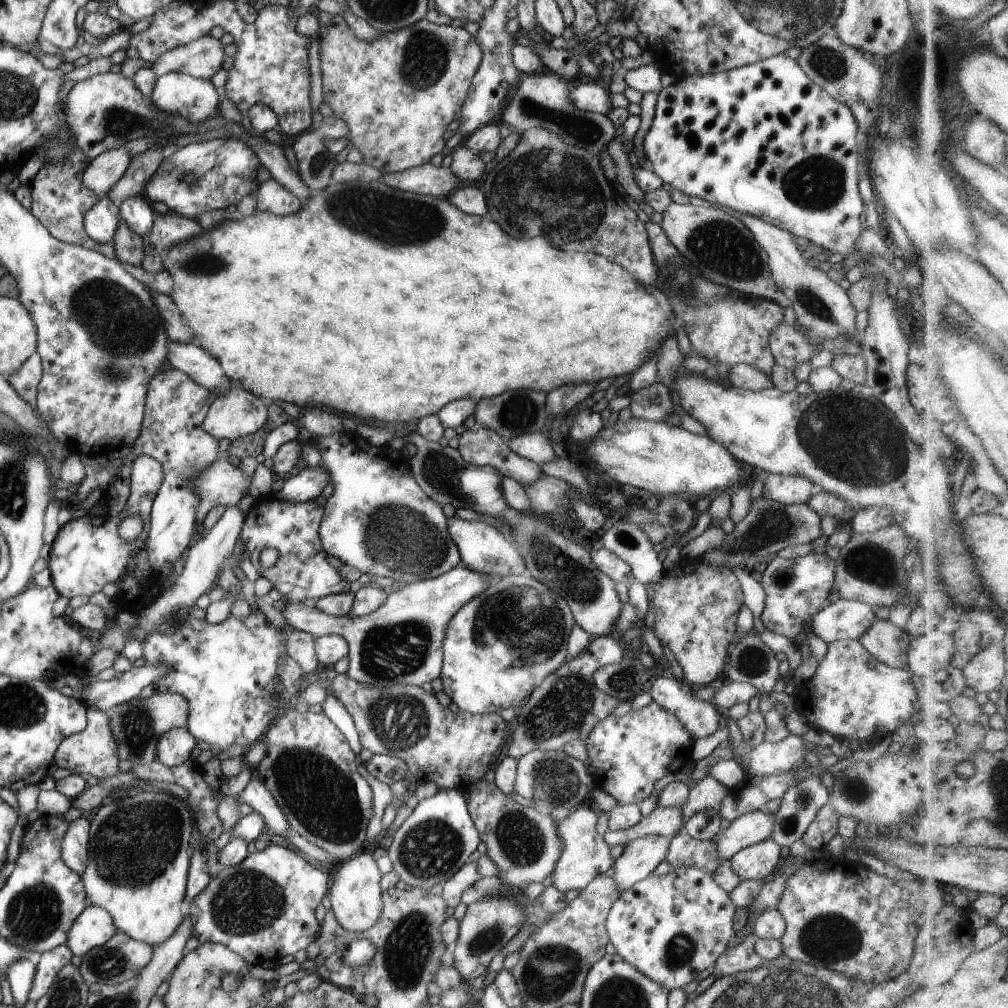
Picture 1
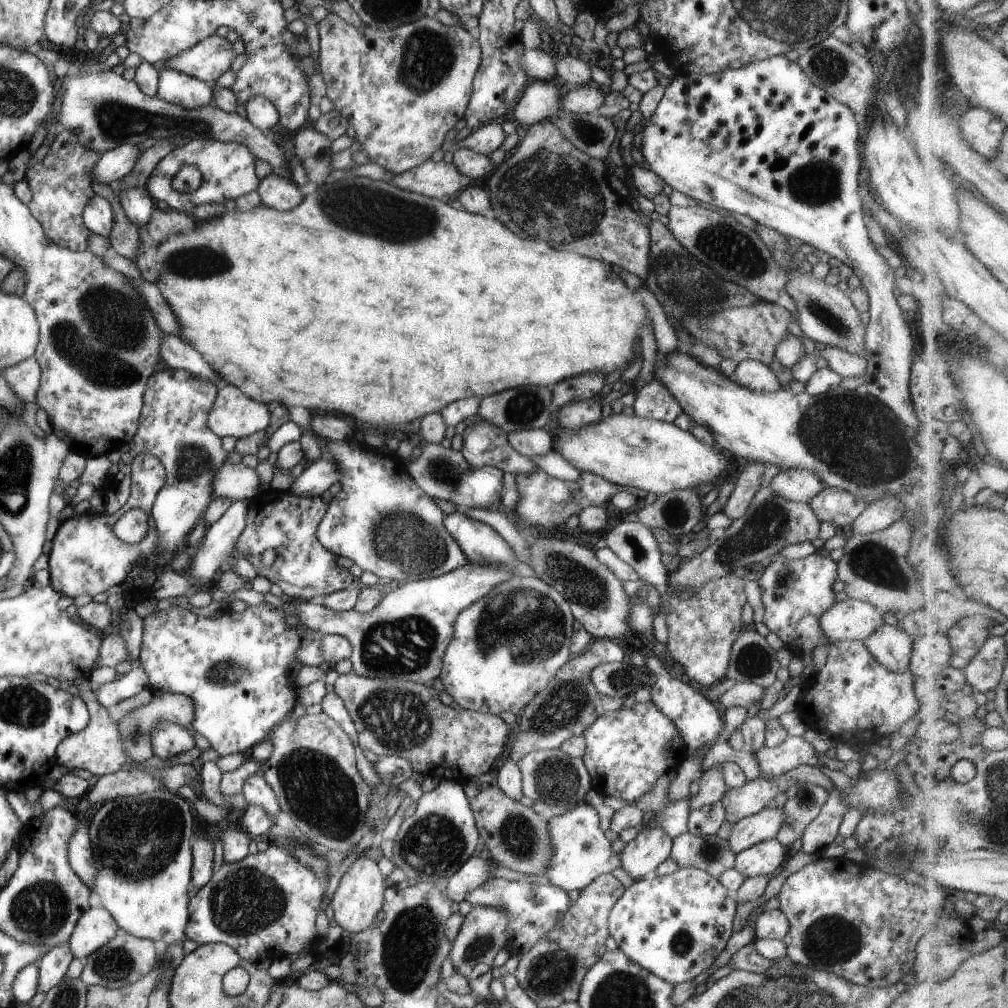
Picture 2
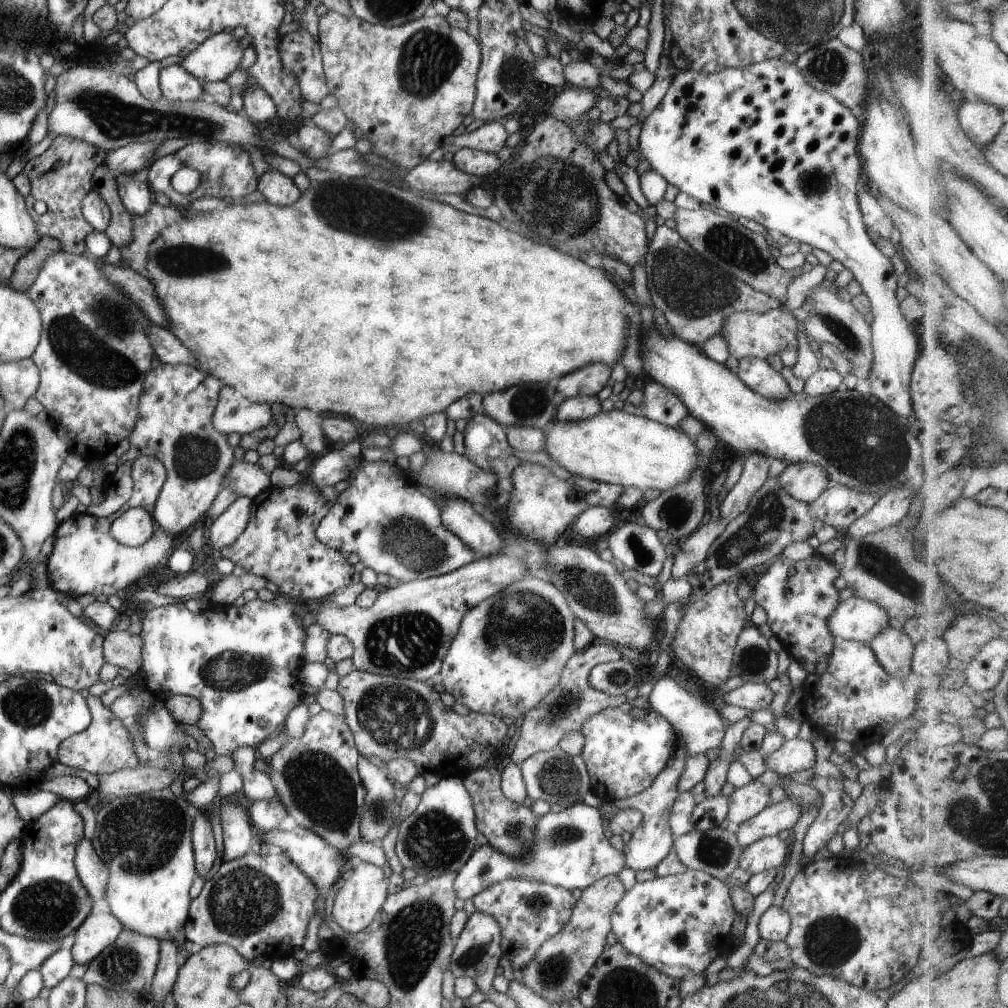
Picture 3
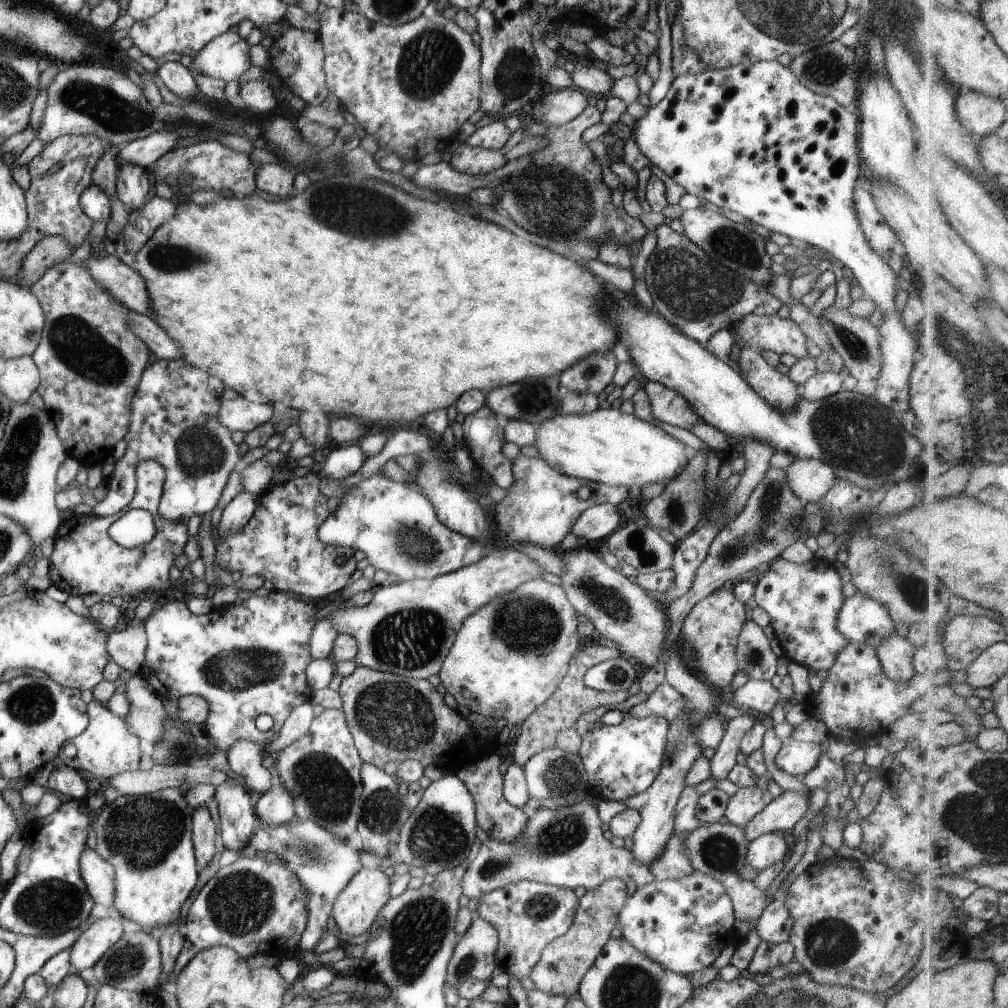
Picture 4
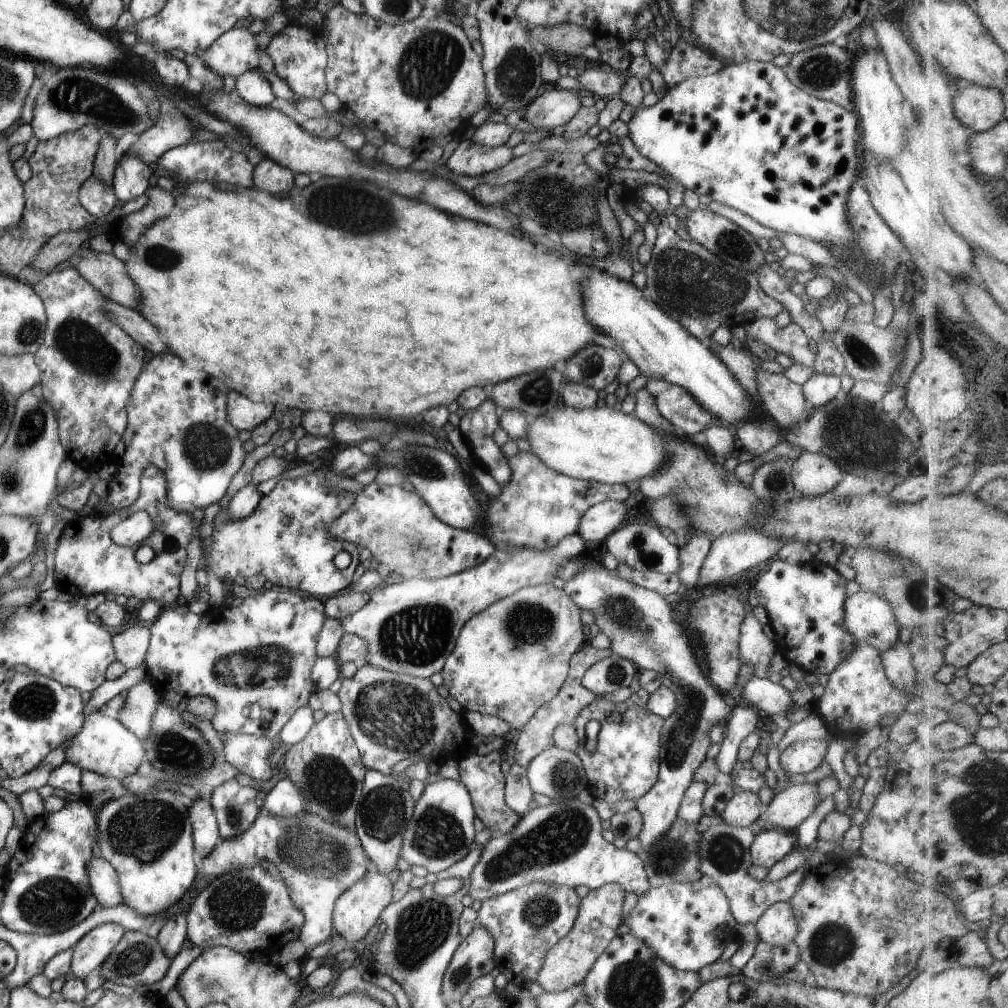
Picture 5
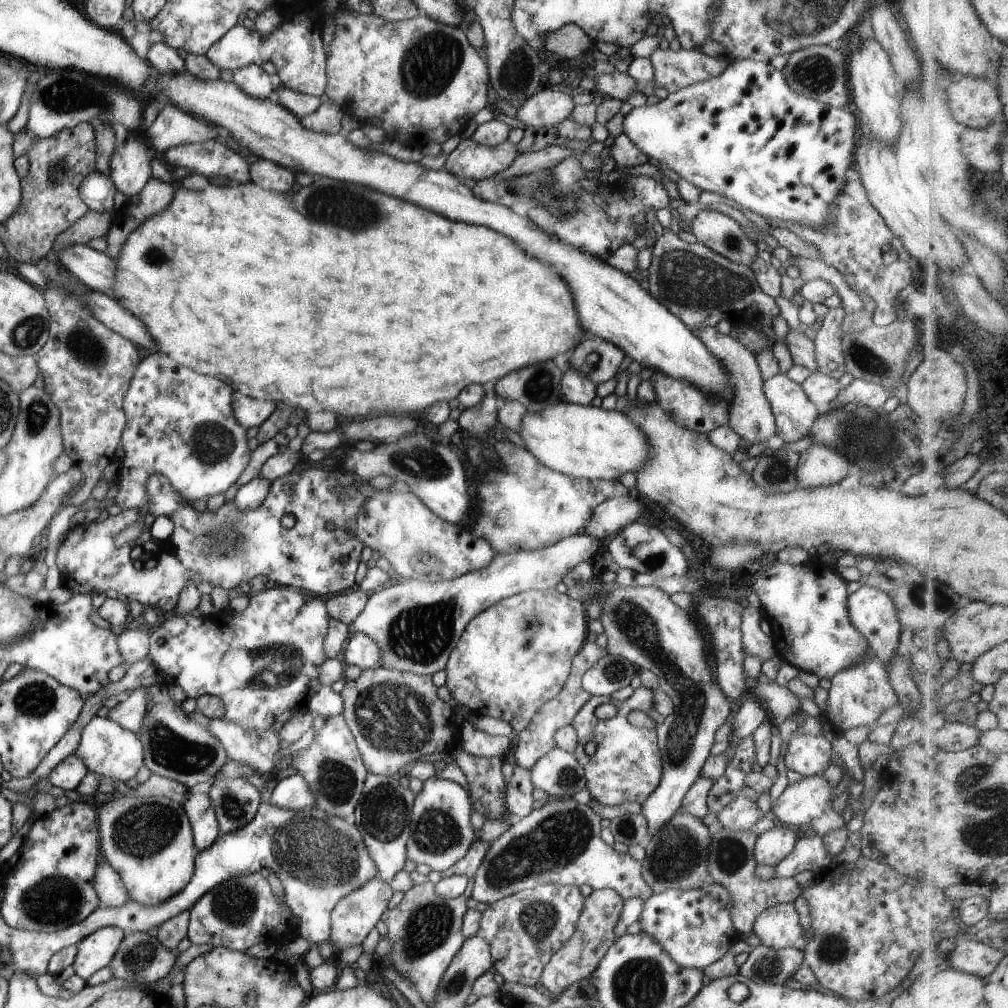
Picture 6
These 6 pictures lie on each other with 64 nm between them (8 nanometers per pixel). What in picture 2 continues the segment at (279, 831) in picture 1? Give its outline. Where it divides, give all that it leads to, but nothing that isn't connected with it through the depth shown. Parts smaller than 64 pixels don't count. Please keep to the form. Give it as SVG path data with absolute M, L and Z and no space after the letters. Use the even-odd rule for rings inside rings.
M260 772L246 778L246 784L244 784L241 792L248 804L264 808L266 814L274 816L277 820L281 809L277 802L276 794L274 794L274 790L270 788L270 784L264 780L264 776Z

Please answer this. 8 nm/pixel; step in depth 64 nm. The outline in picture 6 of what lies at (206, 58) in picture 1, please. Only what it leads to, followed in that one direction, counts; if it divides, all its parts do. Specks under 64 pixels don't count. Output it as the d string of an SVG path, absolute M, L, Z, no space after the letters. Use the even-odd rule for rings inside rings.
M312 8L312 18L308 16L310 10L302 10L294 14L292 20L280 24L270 36L262 36L258 30L249 30L243 25L235 25L228 30L205 55L210 63L220 70L238 70L248 64L261 65L270 61L277 69L280 83L294 92L308 96L321 97L327 88L327 56L322 42L322 12Z

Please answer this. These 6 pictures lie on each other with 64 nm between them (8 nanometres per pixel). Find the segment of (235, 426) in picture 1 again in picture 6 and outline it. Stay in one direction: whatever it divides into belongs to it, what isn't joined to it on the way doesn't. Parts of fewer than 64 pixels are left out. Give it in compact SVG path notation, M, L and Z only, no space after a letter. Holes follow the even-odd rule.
M240 391L233 392L232 396L234 416L246 430L254 426L258 428L276 408L274 402L256 400L256 398L240 394Z

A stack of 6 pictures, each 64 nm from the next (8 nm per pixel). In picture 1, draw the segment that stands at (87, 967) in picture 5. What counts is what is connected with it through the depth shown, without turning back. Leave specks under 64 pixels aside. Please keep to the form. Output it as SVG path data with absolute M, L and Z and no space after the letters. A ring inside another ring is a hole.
M86 906L74 920L65 946L72 955L81 958L88 950L108 942L116 932L114 922L104 908Z

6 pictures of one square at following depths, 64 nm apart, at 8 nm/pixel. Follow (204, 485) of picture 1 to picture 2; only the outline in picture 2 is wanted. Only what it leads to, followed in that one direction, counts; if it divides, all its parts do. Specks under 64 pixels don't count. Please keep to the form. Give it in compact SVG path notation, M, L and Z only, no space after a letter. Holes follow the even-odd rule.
M226 461L215 475L213 482L213 500L216 497L229 498L237 501L252 500L261 488L256 469L244 463L230 463Z

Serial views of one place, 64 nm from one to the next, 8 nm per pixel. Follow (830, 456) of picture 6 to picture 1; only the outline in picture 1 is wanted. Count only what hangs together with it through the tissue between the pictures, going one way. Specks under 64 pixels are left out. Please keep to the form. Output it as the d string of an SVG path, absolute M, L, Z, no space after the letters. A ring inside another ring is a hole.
M771 473L764 481L761 498L772 500L782 506L807 504L808 500L820 491L821 489L816 487L814 482L810 482L808 478Z

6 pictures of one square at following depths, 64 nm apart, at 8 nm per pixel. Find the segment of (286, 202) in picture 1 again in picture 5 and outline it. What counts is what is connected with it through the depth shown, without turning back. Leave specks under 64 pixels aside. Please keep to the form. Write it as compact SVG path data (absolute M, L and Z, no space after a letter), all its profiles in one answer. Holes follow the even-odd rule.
M264 159L254 168L254 185L259 190L272 194L282 194L296 190L295 174L288 168L276 164L270 159Z

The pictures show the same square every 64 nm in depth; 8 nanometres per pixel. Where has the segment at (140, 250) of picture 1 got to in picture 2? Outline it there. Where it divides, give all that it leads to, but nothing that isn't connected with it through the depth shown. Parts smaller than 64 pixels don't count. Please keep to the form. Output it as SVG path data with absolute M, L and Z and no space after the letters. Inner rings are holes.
M91 181L95 195L109 200L114 213L114 222L108 236L111 242L111 252L120 256L135 260L135 252L140 244L138 226L136 226L125 213L117 194L113 191L113 185Z

